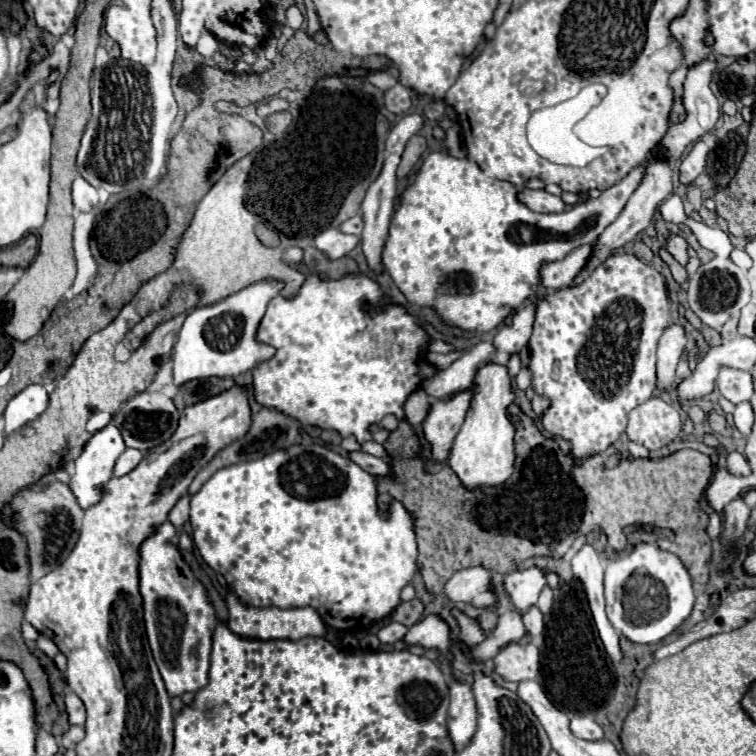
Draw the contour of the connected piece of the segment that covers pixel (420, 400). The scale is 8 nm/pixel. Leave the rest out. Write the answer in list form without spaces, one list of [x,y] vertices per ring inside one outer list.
[[[419,388],[417,392],[413,392],[413,396],[409,396],[409,400],[405,400],[405,418],[413,424],[413,426],[419,426],[425,416],[427,416],[427,410],[429,410],[429,396]]]

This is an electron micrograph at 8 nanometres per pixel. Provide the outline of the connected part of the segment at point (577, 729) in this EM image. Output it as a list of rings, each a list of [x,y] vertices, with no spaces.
[[[575,716],[575,718],[571,718],[569,728],[571,728],[571,732],[577,738],[583,738],[583,740],[601,740],[603,738],[601,726],[595,720],[587,718],[587,716]]]

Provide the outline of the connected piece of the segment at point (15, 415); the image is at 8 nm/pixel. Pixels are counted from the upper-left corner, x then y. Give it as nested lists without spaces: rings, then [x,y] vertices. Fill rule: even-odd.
[[[33,384],[27,386],[25,390],[21,390],[17,396],[13,396],[5,408],[3,420],[5,420],[5,432],[15,432],[21,426],[25,426],[27,422],[35,420],[37,416],[43,414],[43,410],[47,408],[49,402],[49,394],[43,386]]]

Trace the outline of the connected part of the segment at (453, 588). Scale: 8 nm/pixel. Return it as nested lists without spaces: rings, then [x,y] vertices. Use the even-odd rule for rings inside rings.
[[[465,568],[447,580],[445,594],[451,602],[469,602],[479,608],[495,608],[497,598],[489,590],[489,580],[491,572],[487,568]]]

